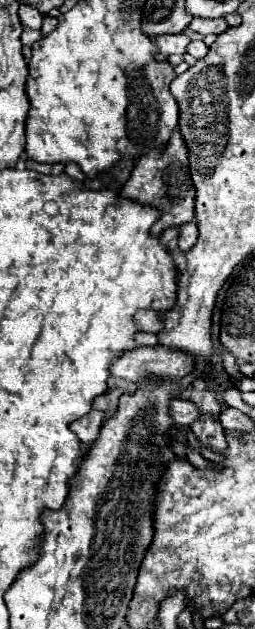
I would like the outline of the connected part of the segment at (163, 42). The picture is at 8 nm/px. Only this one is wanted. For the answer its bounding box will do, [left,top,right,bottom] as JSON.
[155,33,191,55]

